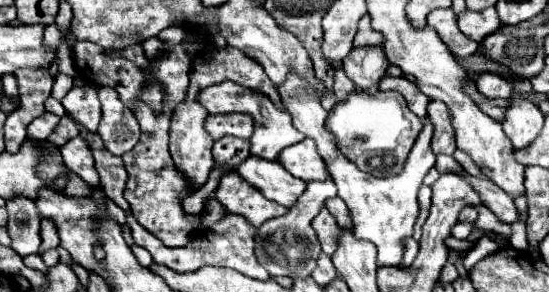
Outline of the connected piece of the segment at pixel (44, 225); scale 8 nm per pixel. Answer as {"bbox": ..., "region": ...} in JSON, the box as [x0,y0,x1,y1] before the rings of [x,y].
{"bbox":[39,221,59,255],"region":[[[41,221],[41,241],[43,243],[39,247],[39,255],[49,249],[59,247],[59,235],[57,235],[55,225],[51,225],[51,221]]]}

